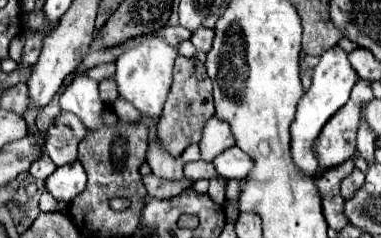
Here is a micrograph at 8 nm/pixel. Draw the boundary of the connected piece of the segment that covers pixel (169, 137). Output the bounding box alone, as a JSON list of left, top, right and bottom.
[157,57,213,157]

